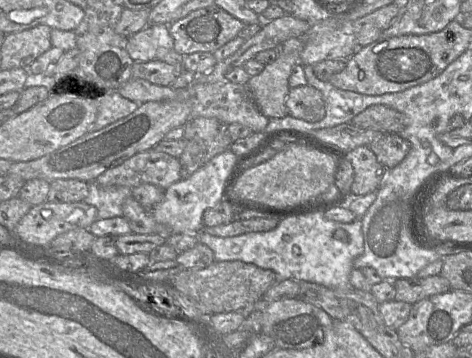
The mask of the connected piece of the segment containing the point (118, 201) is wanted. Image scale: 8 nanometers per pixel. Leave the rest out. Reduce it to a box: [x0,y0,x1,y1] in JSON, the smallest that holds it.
[84,181,132,220]

